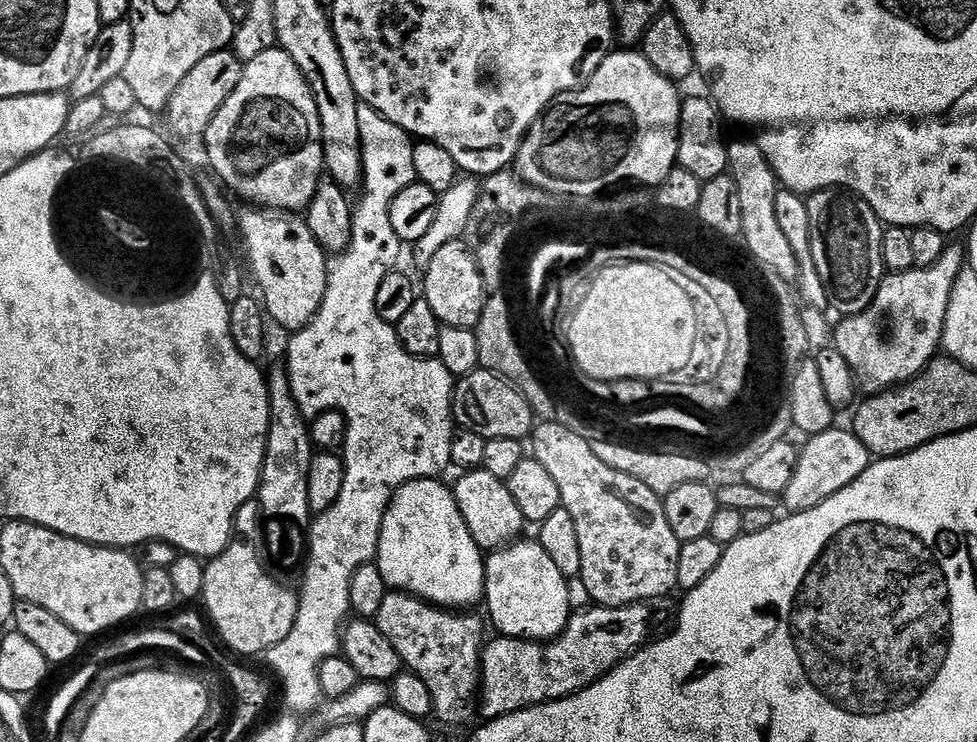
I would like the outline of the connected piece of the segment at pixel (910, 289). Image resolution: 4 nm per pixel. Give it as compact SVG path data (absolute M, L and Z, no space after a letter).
M936 264L936 270L934 266L929 268L913 268L911 272L898 272L895 274L885 275L884 281L878 286L878 294L872 297L878 308L876 312L870 314L870 309L866 309L866 314L862 314L862 318L857 316L845 316L839 322L840 325L836 328L836 340L834 340L834 347L838 350L838 354L842 354L842 358L846 360L852 375L855 376L859 391L864 394L879 394L889 391L901 384L907 384L916 379L933 360L937 359L938 353L941 351L942 345L940 339L944 333L944 323L946 322L946 310L950 306L950 294L954 290L954 284L950 282L940 282L940 267Z

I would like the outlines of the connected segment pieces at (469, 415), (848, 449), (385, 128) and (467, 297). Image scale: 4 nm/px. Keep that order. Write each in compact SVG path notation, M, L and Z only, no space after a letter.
M477 367L475 372L459 377L452 393L452 419L457 429L478 434L485 442L494 439L514 439L521 442L531 437L534 409L519 390L502 376Z
M833 426L817 436L807 437L803 441L804 446L799 449L797 465L794 466L794 474L790 484L782 493L782 504L788 507L789 513L805 512L838 494L850 482L854 482L862 475L870 463L870 453L866 446L862 446L855 431L839 426Z
M359 103L358 124L364 124L364 135L361 136L362 188L368 191L368 204L364 204L364 208L368 208L368 212L384 212L386 216L394 200L392 192L400 194L417 181L413 156L414 142L400 126L388 121L364 103Z
M463 239L442 246L428 268L423 269L422 276L422 299L434 310L443 327L476 329L482 318L486 293L476 256Z

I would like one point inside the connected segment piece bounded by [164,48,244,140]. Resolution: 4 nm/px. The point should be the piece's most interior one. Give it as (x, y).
(200, 95)

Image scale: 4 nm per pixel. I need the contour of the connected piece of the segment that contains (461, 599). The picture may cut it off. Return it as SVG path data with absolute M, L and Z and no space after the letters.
M440 478L404 484L392 496L380 531L380 545L374 561L389 589L428 601L445 610L472 610L484 599L485 553L470 538L470 530L458 510L455 491Z

